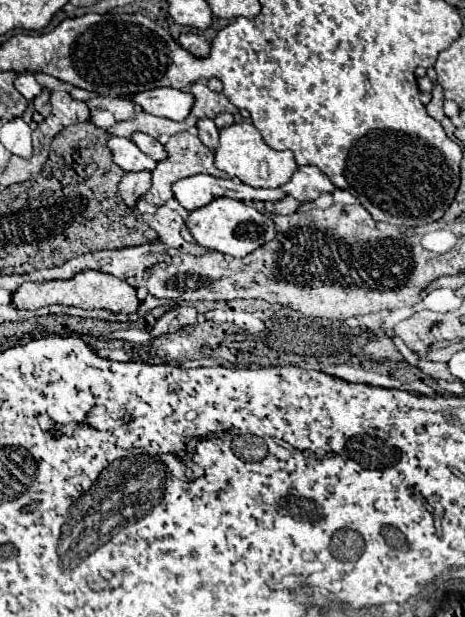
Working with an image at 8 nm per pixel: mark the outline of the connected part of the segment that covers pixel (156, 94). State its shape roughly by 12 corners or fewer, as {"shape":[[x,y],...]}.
{"shape":[[153,88],[133,96],[145,112],[185,120],[193,94]]}

